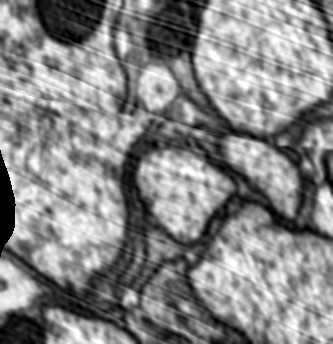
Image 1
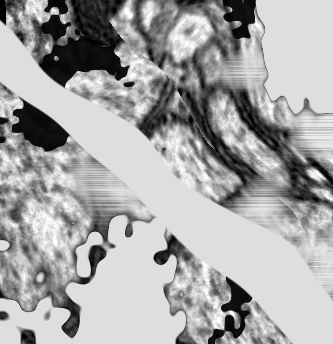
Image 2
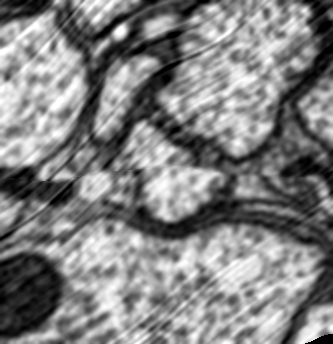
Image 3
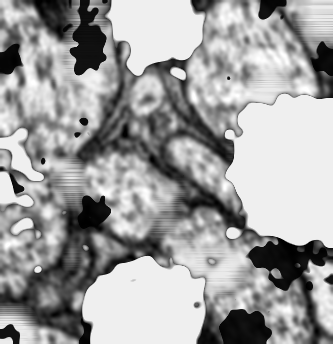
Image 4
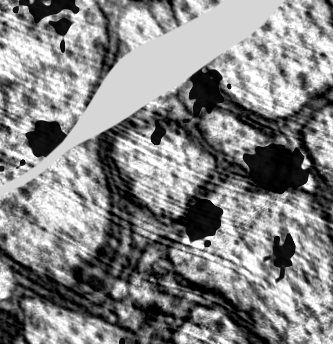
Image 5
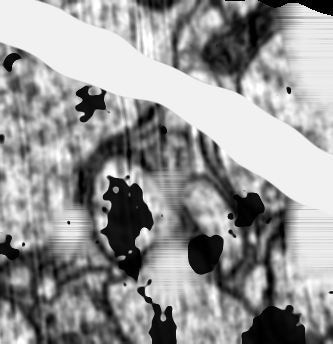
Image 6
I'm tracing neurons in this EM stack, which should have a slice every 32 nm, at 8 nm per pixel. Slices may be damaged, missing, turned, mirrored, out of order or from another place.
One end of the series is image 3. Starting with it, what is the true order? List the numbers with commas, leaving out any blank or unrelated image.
3, 2, 5, 1, 4, 6

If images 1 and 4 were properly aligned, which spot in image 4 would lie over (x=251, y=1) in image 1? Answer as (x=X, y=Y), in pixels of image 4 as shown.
(x=238, y=22)

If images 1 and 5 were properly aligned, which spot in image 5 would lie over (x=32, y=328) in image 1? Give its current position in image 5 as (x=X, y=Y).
(x=9, y=321)

